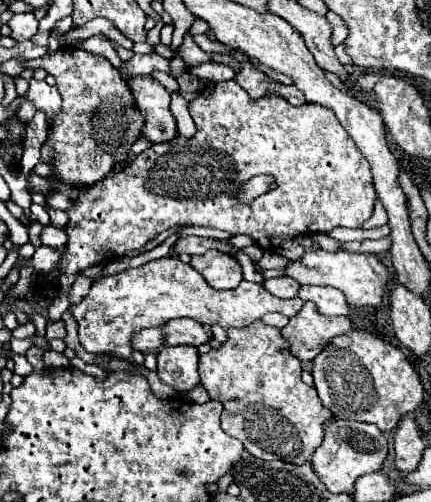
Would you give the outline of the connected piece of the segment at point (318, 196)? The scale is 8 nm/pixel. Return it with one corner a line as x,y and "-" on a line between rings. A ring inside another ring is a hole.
218,82
212,90
212,96
198,96
194,102
190,102
190,114
196,122
196,134
194,138
186,140
182,136
176,136
172,142
166,144
154,144
152,148
148,148
146,152
142,152
140,156
136,156
132,160
130,166
122,168
122,170
114,170
112,174
108,174
104,180
96,182
90,188
82,188
80,196
76,200
76,206
72,210
68,210
70,222
66,226
66,234
68,234
68,244
64,248
64,258
62,258
62,274
78,274
98,262
102,262
106,256
124,256
124,252
128,250
138,250
142,248
148,240
156,238
160,232
174,228
174,226
210,226
210,228
218,228
218,230
228,230
232,234
246,234
250,236
258,246
262,246
264,250
274,250
280,248
286,240
296,238
298,234
316,234
316,232
330,232
336,226
346,226
346,228
360,228
362,222
366,222
372,216
372,208
376,202
376,190
374,190
374,182
372,182
372,174
370,174
370,166
364,160
364,156
356,150
352,138
348,136
348,132
340,126
340,122
336,122
336,116
332,114
332,110
320,106
320,104
304,104
304,106
292,106
290,102
286,102
282,96
272,96
272,98
260,98
256,102
252,102
248,98
248,94
234,82
-
258,174
272,174
276,178
278,188
274,192
262,194
260,198
256,198
250,206
244,206
236,200
236,188
238,184
250,180
252,176

